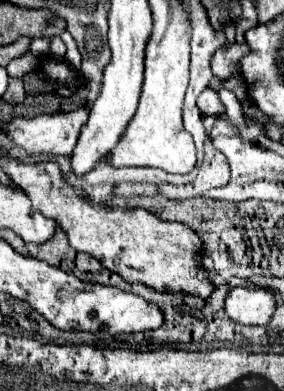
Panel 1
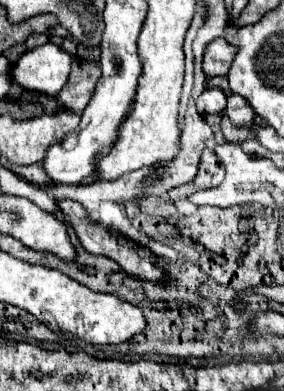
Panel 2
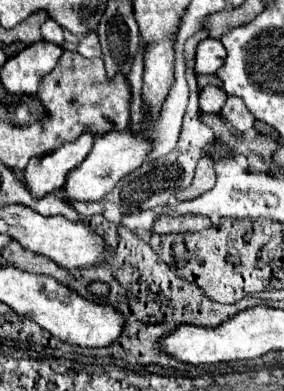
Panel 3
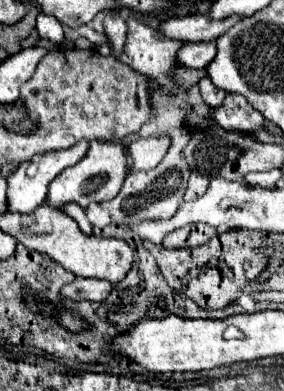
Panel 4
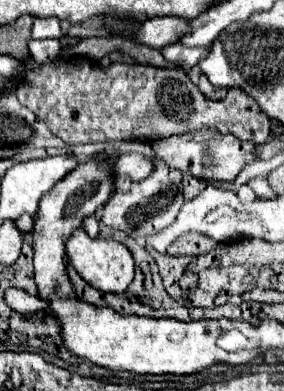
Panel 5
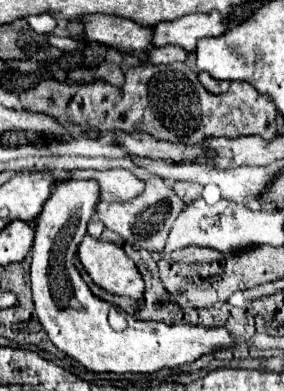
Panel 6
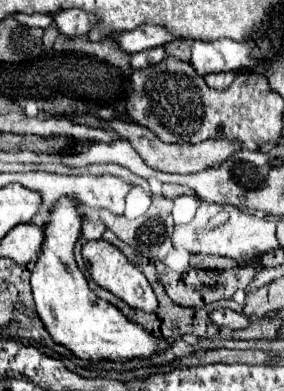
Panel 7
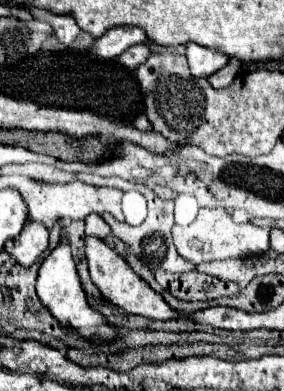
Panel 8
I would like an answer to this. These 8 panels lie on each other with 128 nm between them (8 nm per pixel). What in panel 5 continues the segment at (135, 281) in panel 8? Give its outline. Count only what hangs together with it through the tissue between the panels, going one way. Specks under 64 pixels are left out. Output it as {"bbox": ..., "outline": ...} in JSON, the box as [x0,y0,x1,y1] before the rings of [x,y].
{"bbox":[66,228,134,292],"outline":[[[76,228],[72,236],[66,240],[66,256],[74,270],[96,290],[102,292],[124,292],[134,280],[134,260],[130,250],[116,240],[100,240],[90,238],[82,228]]]}

